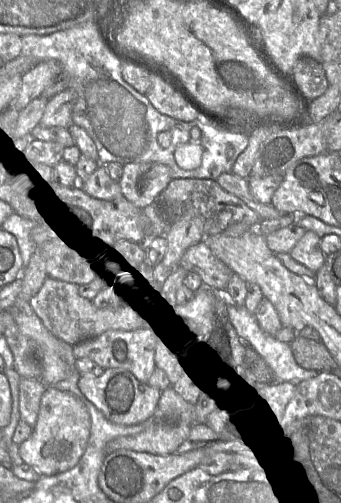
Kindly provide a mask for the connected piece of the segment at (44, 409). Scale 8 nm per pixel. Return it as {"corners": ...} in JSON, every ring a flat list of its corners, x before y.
{"corners":[[47,386,41,396,37,421,32,433,19,447,23,462,39,474,51,476,73,468,85,452,90,435,90,415,85,404,74,395]]}

